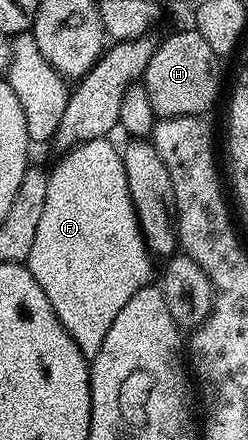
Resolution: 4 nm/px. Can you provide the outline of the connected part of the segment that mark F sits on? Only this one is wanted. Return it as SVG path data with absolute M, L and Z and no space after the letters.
M105 138L81 143L78 148L80 156L66 161L65 169L48 172L46 206L38 222L34 247L30 249L26 261L30 274L34 274L34 282L42 286L42 294L50 298L50 306L54 306L62 326L71 334L78 350L86 358L98 354L99 346L106 338L114 318L121 313L122 306L153 279L154 257L140 233L134 202L130 202L130 186L126 186L126 170L122 166L120 152L110 141Z

